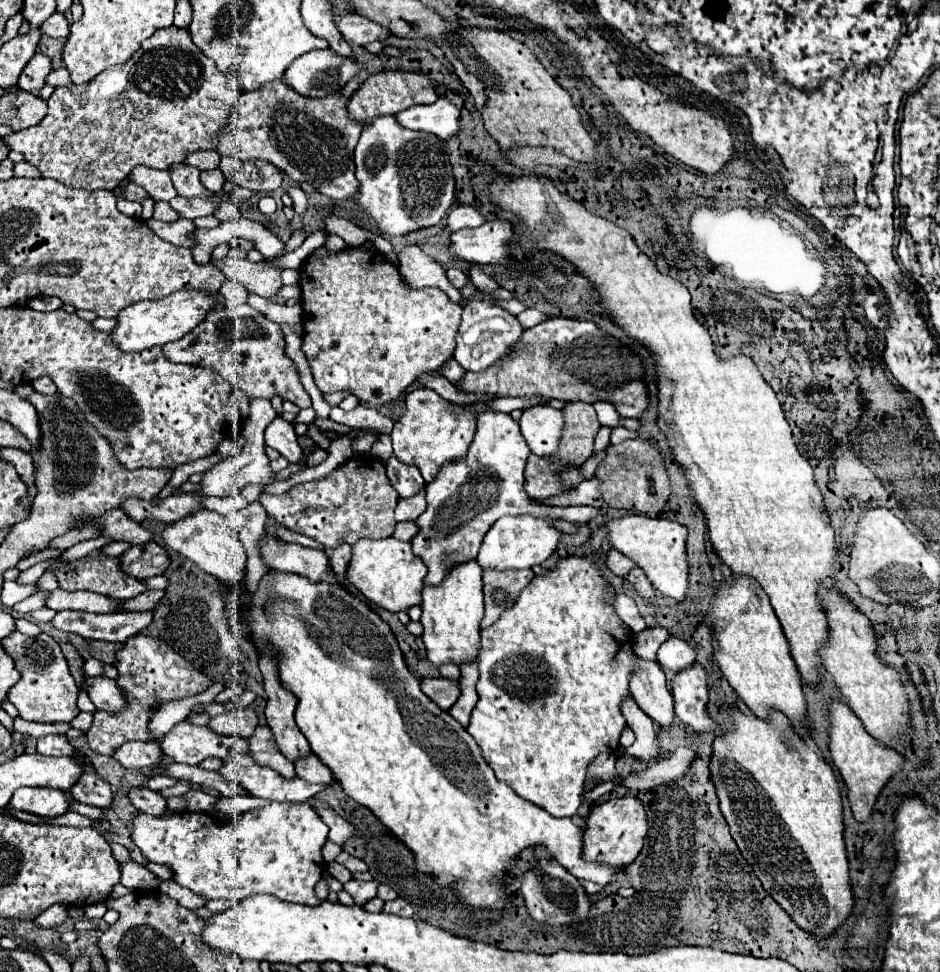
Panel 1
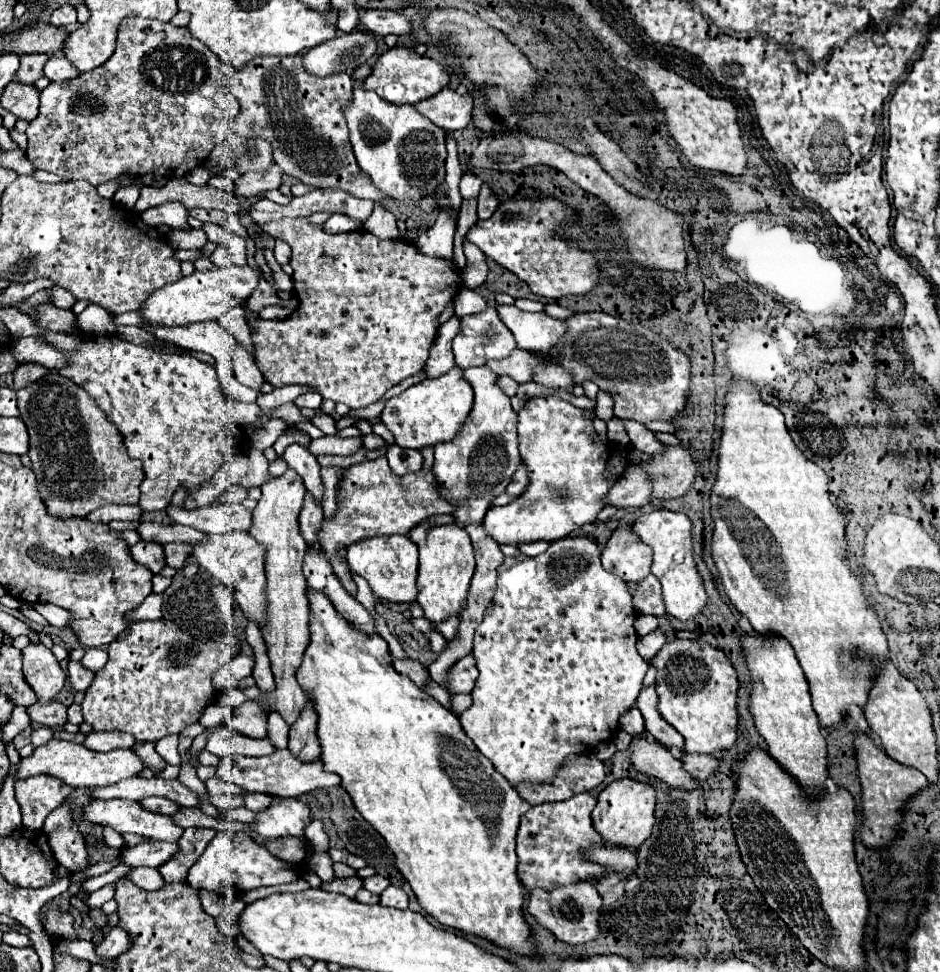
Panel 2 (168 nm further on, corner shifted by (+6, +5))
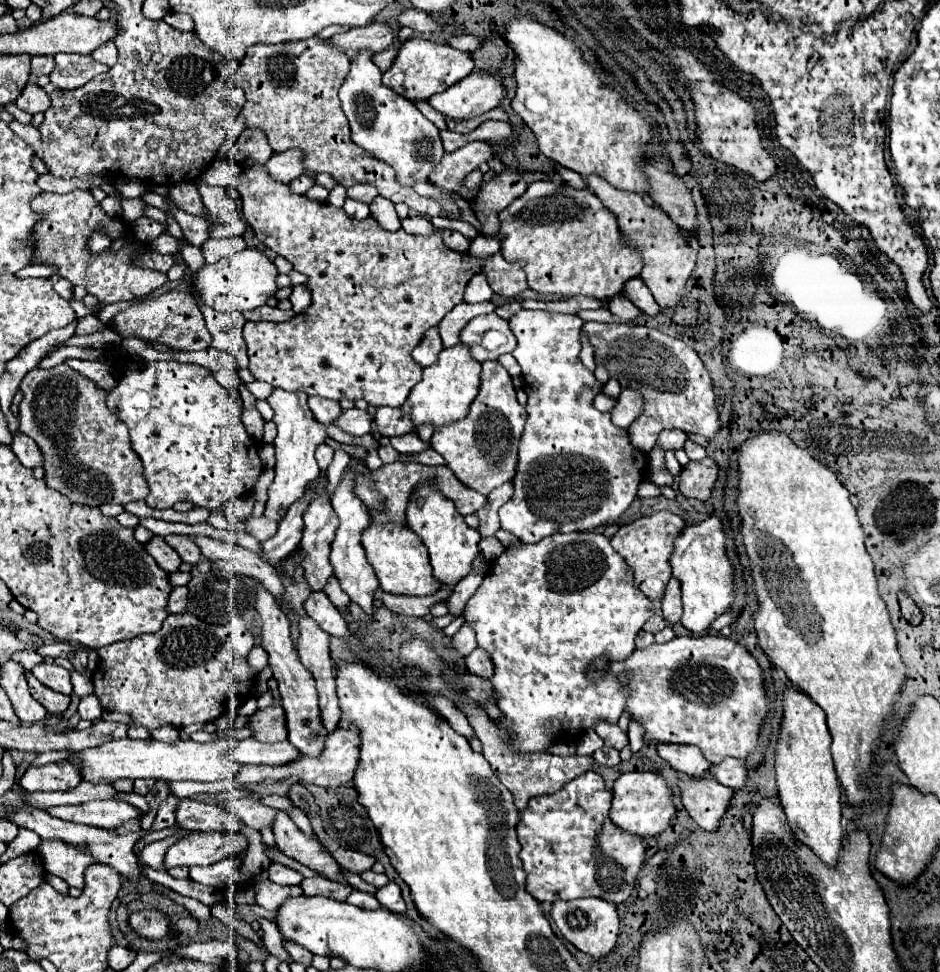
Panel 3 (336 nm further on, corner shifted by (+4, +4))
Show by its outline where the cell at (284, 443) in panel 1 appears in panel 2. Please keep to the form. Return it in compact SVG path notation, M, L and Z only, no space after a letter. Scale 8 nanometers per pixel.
M292 444L284 452L284 460L290 468L294 468L302 476L304 488L314 496L314 502L322 504L324 484L322 484L322 478L320 478L320 464L316 462L316 458L306 448Z

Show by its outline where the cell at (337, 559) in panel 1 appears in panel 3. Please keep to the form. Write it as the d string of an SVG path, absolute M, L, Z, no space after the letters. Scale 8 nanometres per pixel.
M377 590L374 594L375 599L379 599L384 603L390 611L400 613L400 615L414 615L414 617L424 617L428 615L430 607L438 601L442 601L444 597L448 597L452 591L436 591L432 597L396 597L396 595L386 595L386 592Z

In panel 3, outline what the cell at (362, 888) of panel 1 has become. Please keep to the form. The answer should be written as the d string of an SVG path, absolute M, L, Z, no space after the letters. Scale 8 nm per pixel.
M314 877L314 879L304 879L302 881L304 895L324 895L336 901L346 901L348 895L352 893L352 887L348 883L338 883L326 877Z

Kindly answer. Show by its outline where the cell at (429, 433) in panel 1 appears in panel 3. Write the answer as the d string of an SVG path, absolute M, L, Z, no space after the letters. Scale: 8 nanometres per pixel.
M458 343L456 347L444 349L438 355L438 363L424 369L422 381L412 389L412 395L408 395L400 411L410 415L414 429L422 425L432 425L434 429L438 429L442 425L460 421L468 415L470 405L478 395L478 385L480 385L478 375L480 375L480 365L468 355L468 347Z

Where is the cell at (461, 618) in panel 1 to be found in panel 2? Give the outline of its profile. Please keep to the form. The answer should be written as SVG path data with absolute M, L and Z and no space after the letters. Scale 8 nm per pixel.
M428 518L422 520L420 524L416 524L410 534L408 534L420 548L420 570L418 570L418 604L424 608L424 616L432 620L432 624L436 626L438 622L446 620L450 614L460 614L466 602L466 592L470 588L470 580L474 576L474 548L470 542L468 532L458 526L458 524L432 524Z

